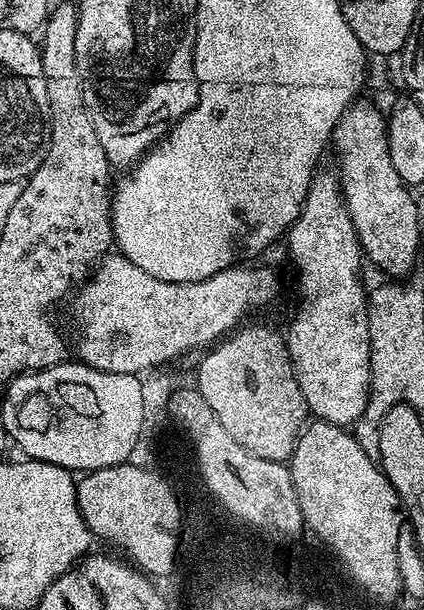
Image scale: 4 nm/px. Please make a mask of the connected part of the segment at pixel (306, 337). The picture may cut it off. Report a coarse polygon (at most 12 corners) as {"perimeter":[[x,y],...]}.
{"perimeter":[[335,171],[286,233],[286,343],[309,413],[355,425],[372,389],[370,296]]}

